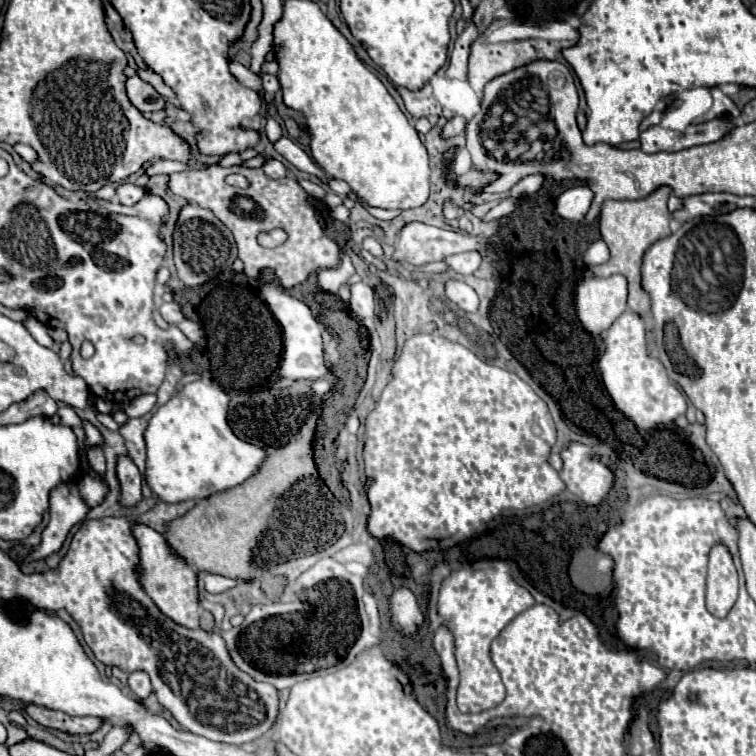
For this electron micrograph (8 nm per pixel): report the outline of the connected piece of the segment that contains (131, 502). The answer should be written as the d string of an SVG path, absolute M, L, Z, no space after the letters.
M121 454L117 456L117 480L121 484L121 504L131 508L143 500L141 494L141 472L131 460L131 456Z

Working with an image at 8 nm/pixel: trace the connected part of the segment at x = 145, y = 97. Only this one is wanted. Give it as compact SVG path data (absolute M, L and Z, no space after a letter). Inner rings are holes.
M131 76L127 80L127 96L143 114L151 114L155 110L165 110L165 98L139 76Z

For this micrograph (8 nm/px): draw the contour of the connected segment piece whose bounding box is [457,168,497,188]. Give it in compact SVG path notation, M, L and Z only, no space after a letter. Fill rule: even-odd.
M471 168L469 174L457 176L457 184L459 186L475 186L475 188L483 188L487 182L491 182L493 178L497 178L495 174L481 174L475 168Z

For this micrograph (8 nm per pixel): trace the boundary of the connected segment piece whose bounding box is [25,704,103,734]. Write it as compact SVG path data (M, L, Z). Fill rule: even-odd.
M29 704L25 710L41 726L55 728L67 734L91 734L103 724L101 718L73 718L73 716L67 716L65 712L49 710L49 708L35 706L35 704Z

